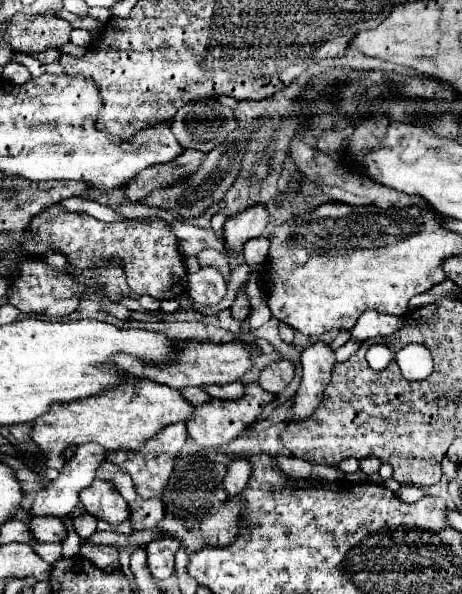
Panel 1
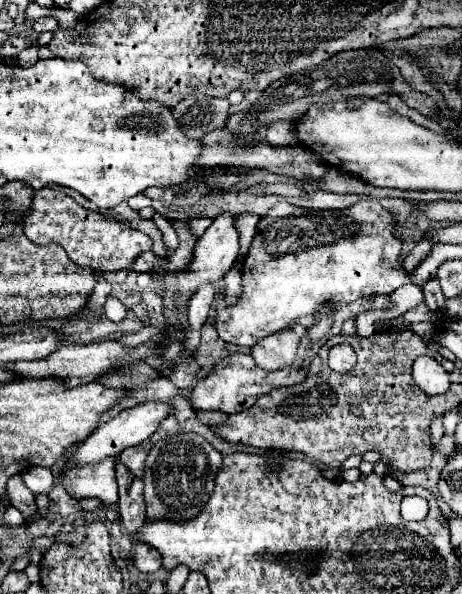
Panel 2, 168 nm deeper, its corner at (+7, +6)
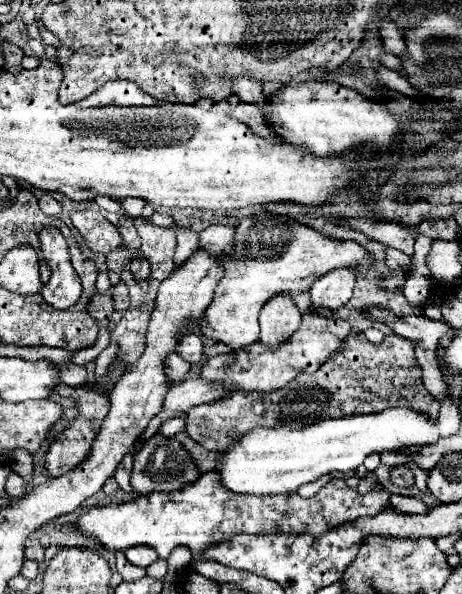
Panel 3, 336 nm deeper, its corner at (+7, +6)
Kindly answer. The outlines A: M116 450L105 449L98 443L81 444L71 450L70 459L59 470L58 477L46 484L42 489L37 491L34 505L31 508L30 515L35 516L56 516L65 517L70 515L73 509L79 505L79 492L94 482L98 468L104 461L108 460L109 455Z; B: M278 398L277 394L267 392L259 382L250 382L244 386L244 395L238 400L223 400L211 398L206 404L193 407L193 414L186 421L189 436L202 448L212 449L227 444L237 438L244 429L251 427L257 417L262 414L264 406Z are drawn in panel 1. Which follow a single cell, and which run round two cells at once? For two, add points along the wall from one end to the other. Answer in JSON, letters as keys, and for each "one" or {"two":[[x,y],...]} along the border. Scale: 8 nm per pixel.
{"A":"one","B":"one"}

